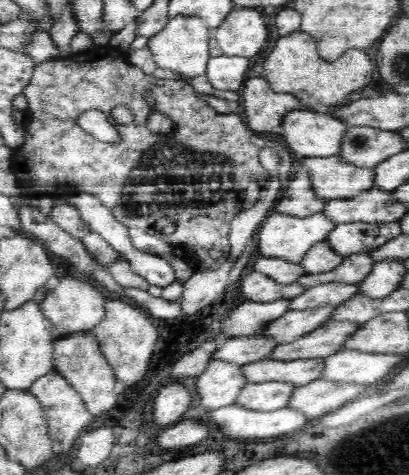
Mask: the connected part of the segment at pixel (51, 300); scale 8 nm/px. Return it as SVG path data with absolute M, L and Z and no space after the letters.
M64 276L51 283L52 288L50 284L47 294L39 305L43 314L55 325L55 340L69 337L71 334L91 333L103 320L104 304L107 298L89 281L78 277Z

